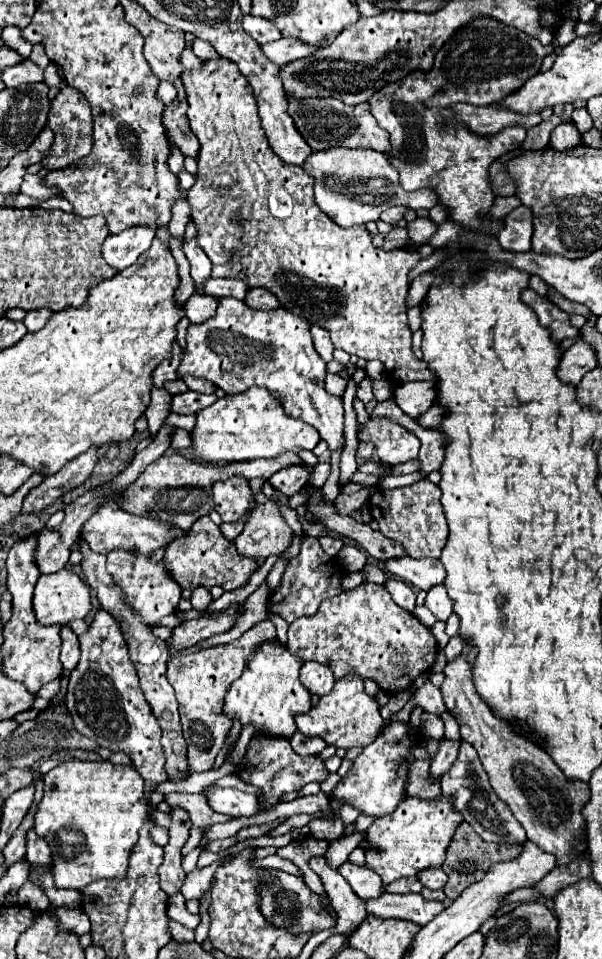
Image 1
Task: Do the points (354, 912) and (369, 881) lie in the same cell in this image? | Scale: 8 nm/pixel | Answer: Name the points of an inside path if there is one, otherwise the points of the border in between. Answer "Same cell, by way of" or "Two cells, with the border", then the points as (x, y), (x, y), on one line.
Two cells, with the border (337, 869), (340, 875), (348, 881), (357, 898), (363, 899), (363, 901)

